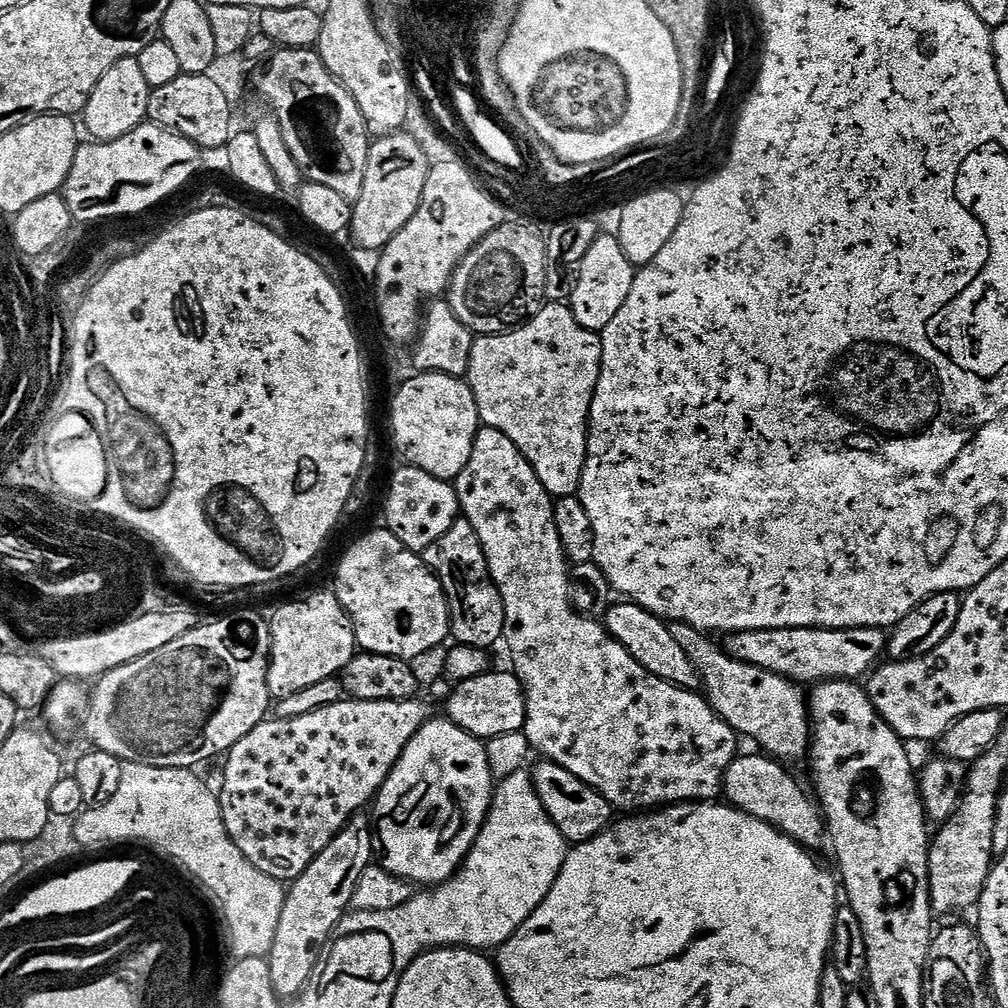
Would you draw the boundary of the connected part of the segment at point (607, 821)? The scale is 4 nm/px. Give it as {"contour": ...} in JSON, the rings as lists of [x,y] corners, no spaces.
{"contour":[[[541,759],[539,763],[537,768],[531,769],[532,781],[536,783],[536,793],[538,798],[542,798],[546,814],[550,814],[554,826],[558,826],[569,845],[575,846],[586,842],[613,823],[614,809],[606,802],[606,798],[602,798],[602,794],[586,786],[586,782],[574,778],[570,770],[553,764],[550,760]]]}

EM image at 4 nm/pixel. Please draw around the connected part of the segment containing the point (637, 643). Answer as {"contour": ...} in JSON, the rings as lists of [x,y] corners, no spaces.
{"contour":[[[620,600],[608,608],[604,617],[604,625],[611,636],[623,645],[624,649],[644,669],[650,670],[652,674],[664,681],[678,685],[679,688],[692,691],[699,689],[701,685],[700,676],[697,674],[693,663],[690,662],[690,658],[683,653],[682,646],[679,646],[678,642],[670,637],[668,624],[653,615],[652,612],[646,611],[644,607],[640,607],[629,600]]]}

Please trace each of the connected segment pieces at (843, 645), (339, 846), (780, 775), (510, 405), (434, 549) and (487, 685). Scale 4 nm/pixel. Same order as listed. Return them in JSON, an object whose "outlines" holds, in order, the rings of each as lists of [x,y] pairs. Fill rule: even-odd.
{"outlines":[[[[883,628],[750,630],[731,633],[727,640],[726,650],[734,658],[804,686],[825,680],[859,681],[873,671],[874,665],[881,659],[879,656],[885,655],[888,646],[888,636]]],[[[365,813],[352,816],[346,827],[291,883],[285,893],[274,944],[266,958],[270,966],[270,978],[274,990],[282,1000],[290,1000],[298,996],[308,984],[320,952],[328,943],[337,922],[351,905],[359,878],[374,860],[372,832],[374,833],[371,819]]],[[[766,754],[737,755],[724,775],[723,795],[732,807],[774,825],[792,840],[797,840],[809,850],[825,843],[826,824],[815,801],[804,792],[783,763]]],[[[548,302],[537,316],[498,336],[476,336],[470,350],[466,383],[471,386],[485,428],[502,430],[530,462],[538,482],[553,498],[579,493],[584,463],[588,457],[588,415],[602,362],[599,332],[586,330],[564,302]]],[[[456,519],[454,526],[422,553],[422,559],[444,587],[452,615],[451,639],[456,644],[485,650],[491,649],[491,644],[499,645],[504,638],[504,603],[498,586],[492,581],[486,554],[474,526],[466,519]]],[[[490,670],[484,676],[461,680],[453,687],[452,697],[446,703],[447,719],[466,730],[471,736],[485,742],[493,740],[498,734],[523,732],[526,722],[526,698],[524,688],[515,672]]]]}

